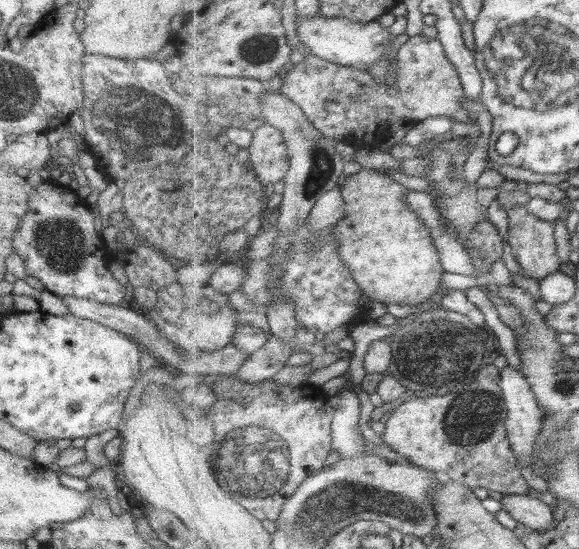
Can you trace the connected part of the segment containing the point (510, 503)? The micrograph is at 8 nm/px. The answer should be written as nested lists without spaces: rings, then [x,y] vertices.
[[[504,495],[501,500],[501,505],[517,522],[522,523],[525,527],[530,527],[533,530],[547,529],[546,527],[556,527],[559,522],[554,521],[554,512],[552,508],[544,501],[522,495]]]

